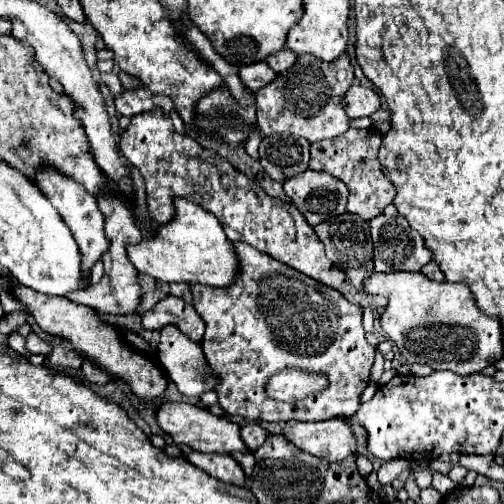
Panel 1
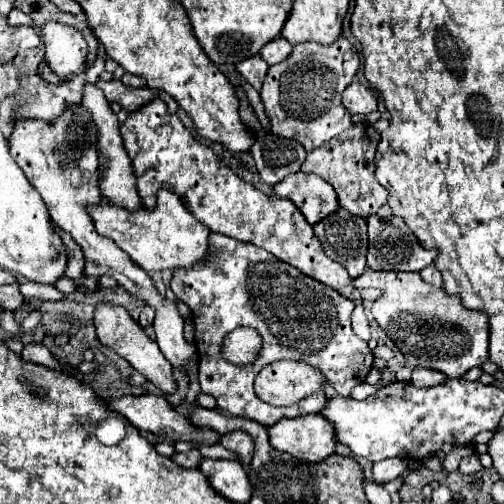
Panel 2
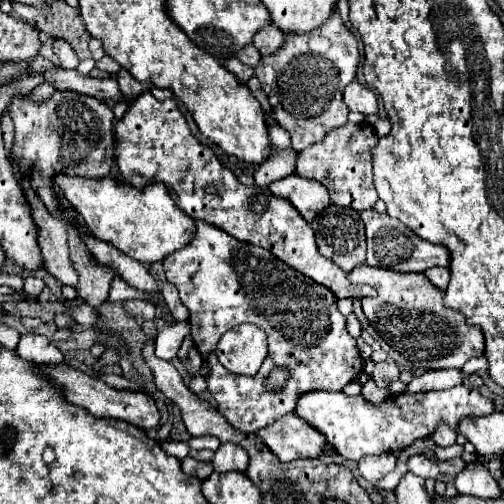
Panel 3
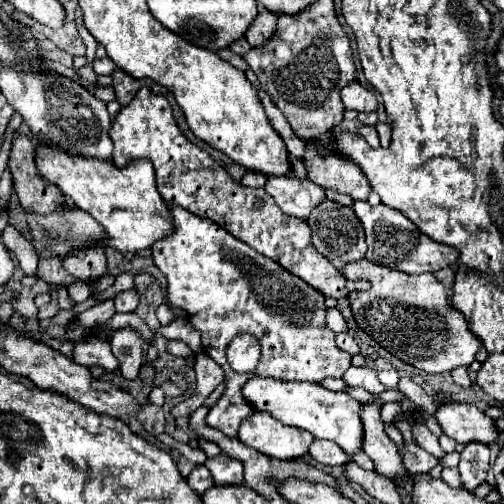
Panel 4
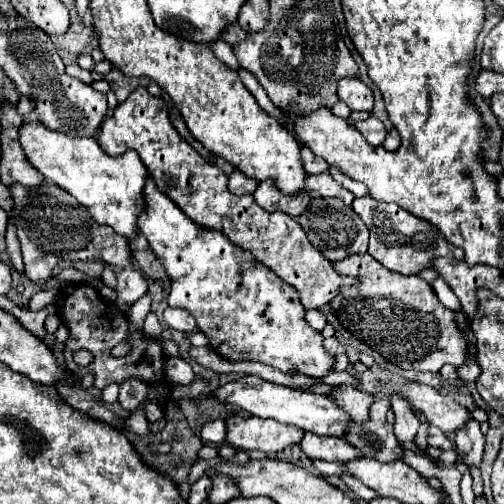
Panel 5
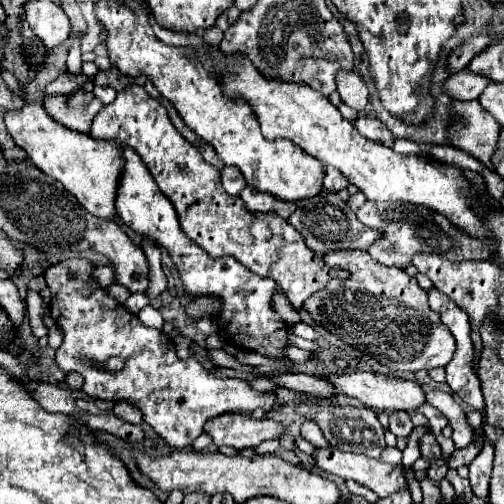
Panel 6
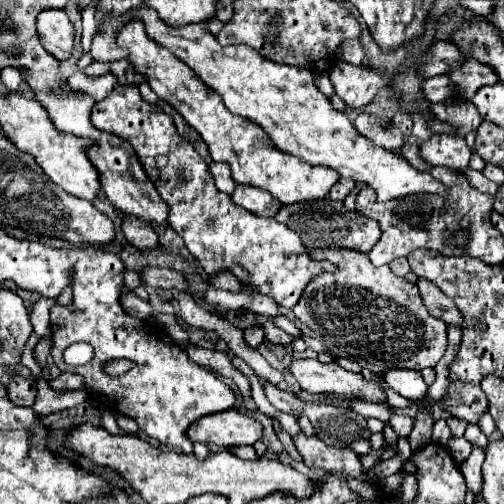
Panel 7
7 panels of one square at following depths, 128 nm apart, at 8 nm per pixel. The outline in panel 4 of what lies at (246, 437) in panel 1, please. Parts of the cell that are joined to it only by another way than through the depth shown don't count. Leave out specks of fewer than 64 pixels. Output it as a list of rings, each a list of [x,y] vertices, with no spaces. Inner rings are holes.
[[[224,452],[208,458],[206,468],[212,472],[212,478],[218,486],[244,482],[244,464],[240,464],[240,460],[232,460],[232,456],[224,456]]]

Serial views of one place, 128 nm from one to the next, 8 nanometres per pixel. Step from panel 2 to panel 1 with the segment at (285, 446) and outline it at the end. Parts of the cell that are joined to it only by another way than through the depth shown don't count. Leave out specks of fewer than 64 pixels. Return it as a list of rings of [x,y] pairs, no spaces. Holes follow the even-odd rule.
[[[322,420],[322,422],[288,422],[284,436],[304,448],[306,452],[326,460],[340,462],[356,452],[356,436],[348,420]]]

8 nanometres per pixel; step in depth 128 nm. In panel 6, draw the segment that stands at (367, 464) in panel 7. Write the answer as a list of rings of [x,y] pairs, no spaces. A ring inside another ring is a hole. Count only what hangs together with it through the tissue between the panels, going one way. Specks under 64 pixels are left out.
[[[386,447],[381,454],[381,460],[391,465],[400,465],[402,462],[402,451],[396,447]]]

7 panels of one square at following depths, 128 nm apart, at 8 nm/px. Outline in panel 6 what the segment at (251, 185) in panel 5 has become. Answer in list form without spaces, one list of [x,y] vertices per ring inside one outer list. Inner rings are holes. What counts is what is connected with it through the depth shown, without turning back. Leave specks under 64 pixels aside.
[[[224,166],[224,168],[222,168],[222,186],[224,186],[224,190],[226,190],[228,194],[238,196],[238,192],[244,190],[246,180],[244,180],[244,176],[242,176],[242,172],[240,172],[238,168],[234,168],[234,166]]]

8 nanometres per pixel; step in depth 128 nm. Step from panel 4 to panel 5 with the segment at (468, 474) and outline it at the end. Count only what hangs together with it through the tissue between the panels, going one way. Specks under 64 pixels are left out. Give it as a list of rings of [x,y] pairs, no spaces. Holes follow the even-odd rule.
[[[470,420],[466,424],[466,428],[458,430],[454,436],[454,444],[458,448],[458,456],[460,460],[472,470],[478,468],[482,464],[482,456],[484,456],[484,434],[480,430],[480,424],[476,420]]]

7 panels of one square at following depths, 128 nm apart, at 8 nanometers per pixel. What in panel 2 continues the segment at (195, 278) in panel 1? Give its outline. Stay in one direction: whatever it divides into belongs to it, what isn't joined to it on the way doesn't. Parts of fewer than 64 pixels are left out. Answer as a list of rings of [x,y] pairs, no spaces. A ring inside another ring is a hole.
[[[170,190],[158,192],[158,206],[154,210],[138,210],[130,214],[120,206],[100,202],[98,206],[90,206],[88,212],[98,234],[112,238],[144,272],[192,268],[208,256],[208,236],[212,234],[210,228],[200,224],[200,220],[196,220],[184,202]]]

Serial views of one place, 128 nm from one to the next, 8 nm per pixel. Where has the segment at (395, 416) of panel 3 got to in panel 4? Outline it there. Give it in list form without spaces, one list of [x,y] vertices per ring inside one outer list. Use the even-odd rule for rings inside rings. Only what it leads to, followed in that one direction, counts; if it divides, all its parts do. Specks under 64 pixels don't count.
[[[240,334],[226,348],[226,356],[228,356],[228,364],[234,366],[236,372],[252,374],[256,370],[256,364],[260,362],[260,344],[256,344],[254,336]],[[252,376],[244,386],[244,398],[260,412],[272,414],[276,420],[308,430],[314,438],[334,440],[348,456],[362,452],[364,448],[364,428],[362,428],[362,404],[346,392],[332,392],[320,384],[312,382],[278,382],[274,392],[274,380]]]

